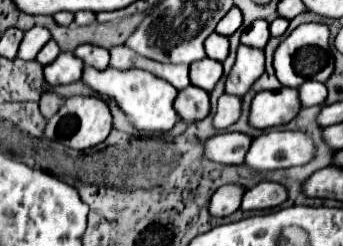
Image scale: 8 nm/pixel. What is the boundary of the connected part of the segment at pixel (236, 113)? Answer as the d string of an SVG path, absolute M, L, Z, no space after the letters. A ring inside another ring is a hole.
M224 93L224 95L218 99L218 109L216 109L216 115L214 115L214 119L212 119L212 127L214 127L214 129L226 129L226 127L230 127L238 117L240 117L240 97Z

